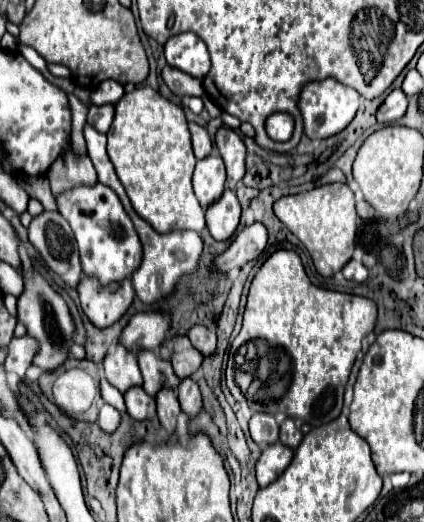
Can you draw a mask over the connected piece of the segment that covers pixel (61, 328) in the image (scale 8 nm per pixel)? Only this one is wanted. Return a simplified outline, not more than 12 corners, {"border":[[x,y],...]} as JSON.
{"border":[[23,272],[17,320],[39,340],[33,364],[55,370],[75,332],[65,300]]}

